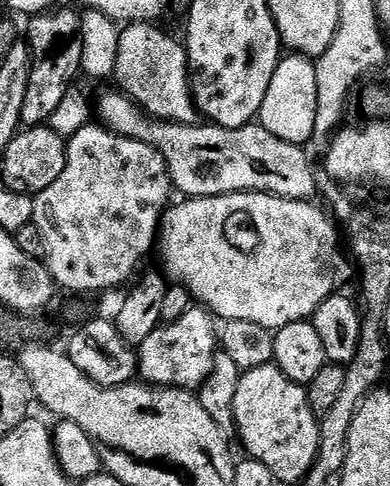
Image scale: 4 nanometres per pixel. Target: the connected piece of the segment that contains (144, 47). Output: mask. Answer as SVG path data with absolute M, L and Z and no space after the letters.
M134 22L125 25L120 31L118 40L118 60L116 61L116 73L114 82L117 87L135 102L140 103L140 109L152 118L159 118L162 122L191 122L198 118L196 102L190 96L180 98L179 82L180 70L182 74L182 46L172 38L167 38L160 31L159 25L150 22Z

